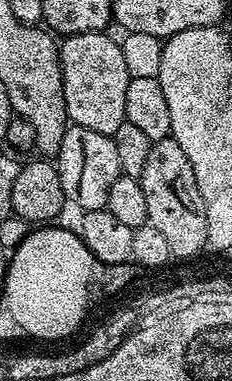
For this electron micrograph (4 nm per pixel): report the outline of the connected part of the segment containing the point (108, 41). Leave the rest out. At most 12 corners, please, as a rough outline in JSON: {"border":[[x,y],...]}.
{"border":[[108,31],[59,44],[70,121],[104,136],[127,123],[131,79]]}

